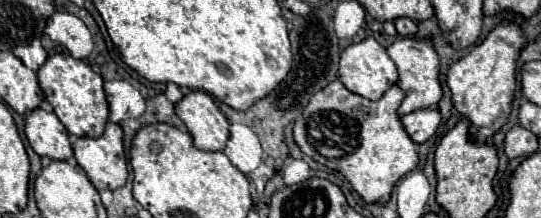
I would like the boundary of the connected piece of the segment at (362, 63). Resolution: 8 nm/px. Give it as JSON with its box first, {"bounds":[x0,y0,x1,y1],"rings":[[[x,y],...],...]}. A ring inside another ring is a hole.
{"bounds":[338,38,398,100],"rings":[[[374,38],[350,44],[340,56],[338,72],[338,80],[350,92],[368,100],[380,100],[382,94],[398,80],[394,62]]]}

